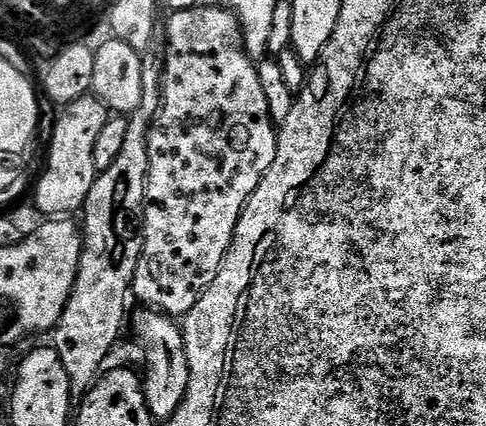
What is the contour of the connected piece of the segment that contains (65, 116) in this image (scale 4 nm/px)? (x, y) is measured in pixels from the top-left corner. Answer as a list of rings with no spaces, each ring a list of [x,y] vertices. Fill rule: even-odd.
[[[91,94],[76,98],[76,102],[65,105],[57,113],[54,121],[54,133],[48,145],[50,157],[46,160],[46,169],[34,188],[32,202],[46,218],[66,218],[75,212],[81,213],[86,199],[92,190],[99,170],[96,166],[96,138],[100,130],[109,122],[112,113],[104,101]]]

